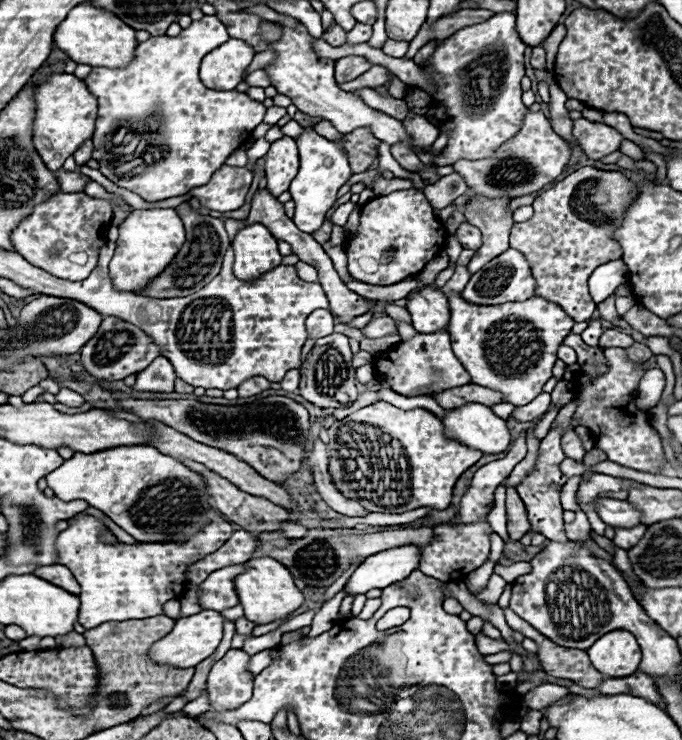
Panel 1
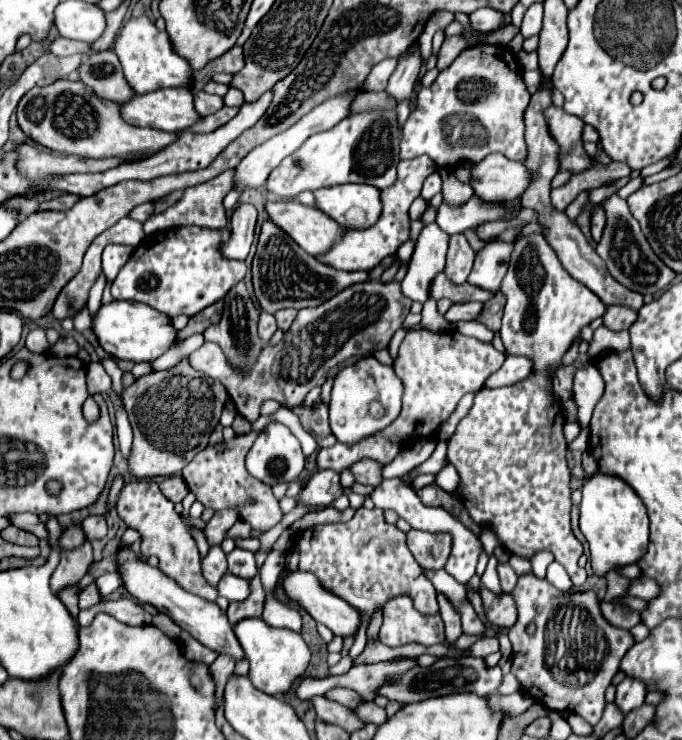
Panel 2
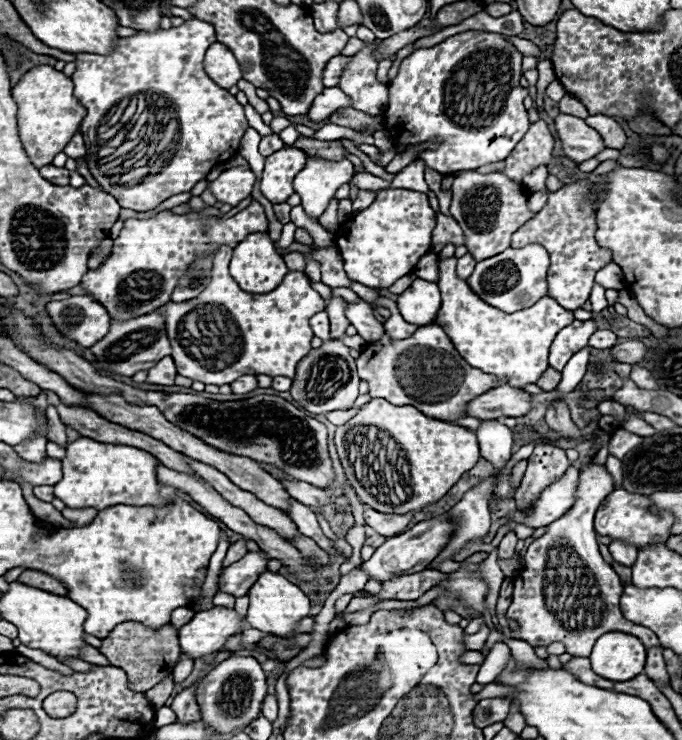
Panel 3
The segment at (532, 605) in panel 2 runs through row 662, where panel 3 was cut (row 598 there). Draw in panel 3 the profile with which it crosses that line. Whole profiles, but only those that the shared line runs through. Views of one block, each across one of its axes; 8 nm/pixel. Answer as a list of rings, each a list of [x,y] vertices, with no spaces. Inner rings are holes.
[[[590,460],[580,468],[574,504],[558,520],[548,524],[546,532],[540,538],[532,540],[532,544],[528,546],[528,550],[524,554],[526,568],[520,572],[520,580],[524,584],[522,584],[522,588],[514,588],[512,604],[506,610],[506,618],[518,622],[518,630],[512,630],[512,638],[524,640],[530,646],[548,646],[552,642],[564,642],[568,654],[580,656],[580,658],[588,658],[596,638],[600,638],[606,632],[616,632],[616,630],[640,638],[640,642],[644,642],[646,648],[660,646],[660,642],[658,642],[656,634],[652,634],[652,630],[648,630],[640,624],[628,622],[622,616],[622,612],[620,612],[620,594],[622,594],[620,578],[602,560],[602,556],[598,552],[596,532],[594,532],[594,512],[596,512],[596,506],[600,506],[600,502],[604,502],[604,498],[612,490],[614,490],[614,480],[608,474],[606,466],[598,466]]]

